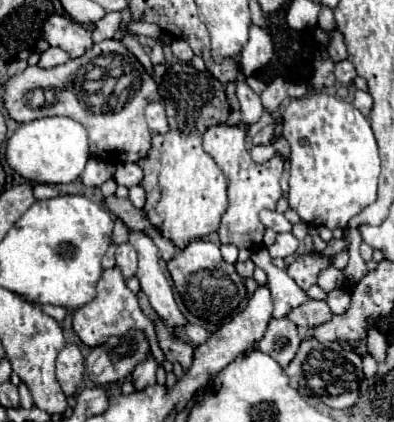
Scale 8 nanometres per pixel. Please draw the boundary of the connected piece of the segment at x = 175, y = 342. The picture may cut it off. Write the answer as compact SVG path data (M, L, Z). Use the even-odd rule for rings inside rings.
M161 320L155 322L155 332L157 332L157 340L159 340L159 346L161 346L165 358L169 362L179 362L187 370L193 360L193 346L185 344L181 338L177 338Z

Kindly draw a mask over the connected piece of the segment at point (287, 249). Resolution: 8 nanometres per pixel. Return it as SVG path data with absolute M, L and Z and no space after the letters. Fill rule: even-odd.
M289 232L289 234L279 234L279 240L269 248L269 252L271 252L271 256L287 258L289 254L295 254L297 246L299 246L299 240L293 236L292 232ZM287 238L289 238L289 242L287 242Z

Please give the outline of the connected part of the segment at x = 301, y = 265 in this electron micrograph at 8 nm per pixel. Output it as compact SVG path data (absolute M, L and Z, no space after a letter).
M345 238L331 240L323 252L319 252L319 254L303 254L303 256L295 258L287 266L287 272L299 284L299 288L309 290L317 282L317 274L323 268L327 268L331 264L331 258L335 254L339 254L341 250L345 250L345 248L347 248L347 240Z

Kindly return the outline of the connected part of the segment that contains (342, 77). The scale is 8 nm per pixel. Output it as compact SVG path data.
M343 60L343 62L335 64L335 78L337 78L341 84L351 84L355 76L357 76L355 66L353 66L349 60Z

